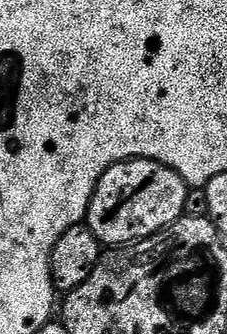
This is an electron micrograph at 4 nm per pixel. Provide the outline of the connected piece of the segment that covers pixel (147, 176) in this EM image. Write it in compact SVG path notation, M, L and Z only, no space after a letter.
M121 161L102 176L96 187L94 198L90 200L88 228L106 247L146 243L149 237L157 238L161 229L162 232L169 230L187 212L186 192L186 180L175 169L169 169L158 161Z

